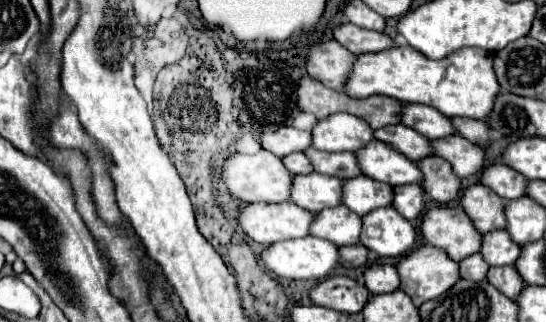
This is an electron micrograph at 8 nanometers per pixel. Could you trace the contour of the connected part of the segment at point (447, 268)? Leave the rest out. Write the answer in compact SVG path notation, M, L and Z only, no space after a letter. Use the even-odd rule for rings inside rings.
M424 244L418 250L412 250L396 266L402 290L412 298L416 306L442 296L462 280L460 264L454 262L444 250Z

